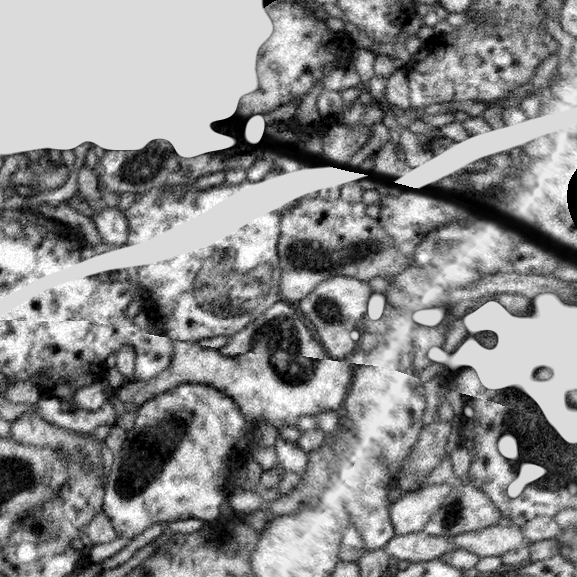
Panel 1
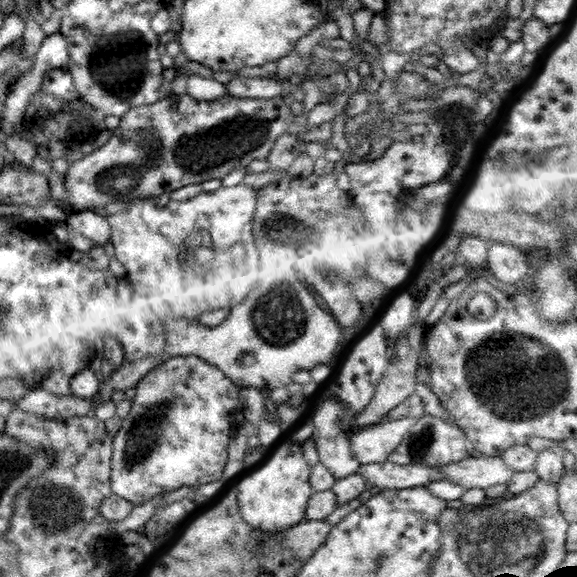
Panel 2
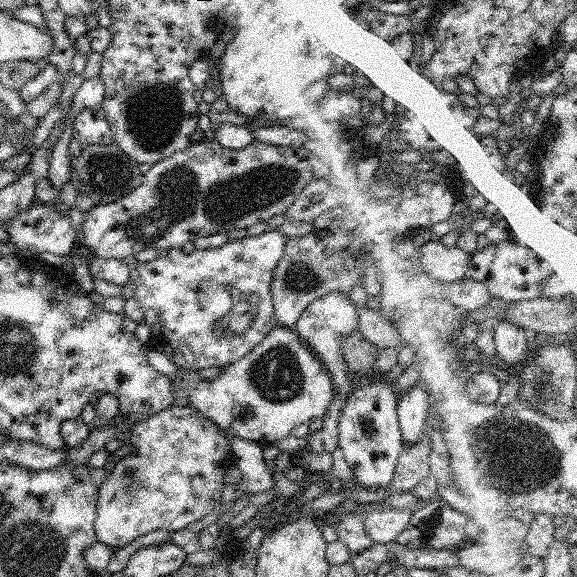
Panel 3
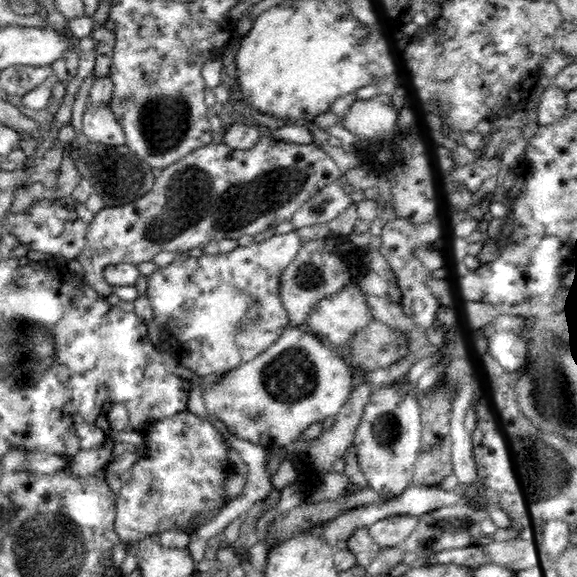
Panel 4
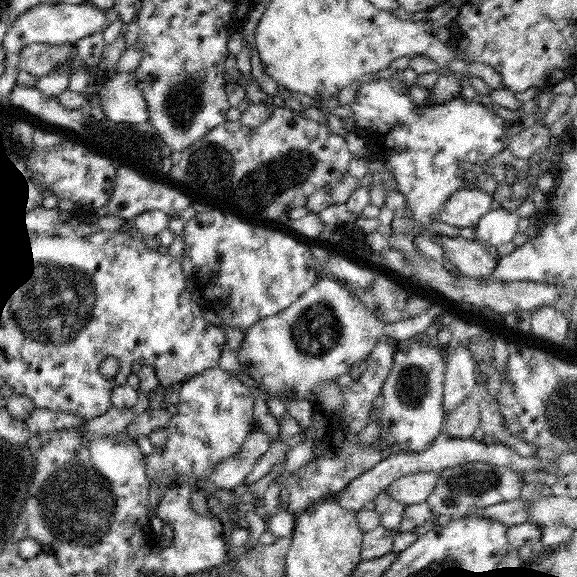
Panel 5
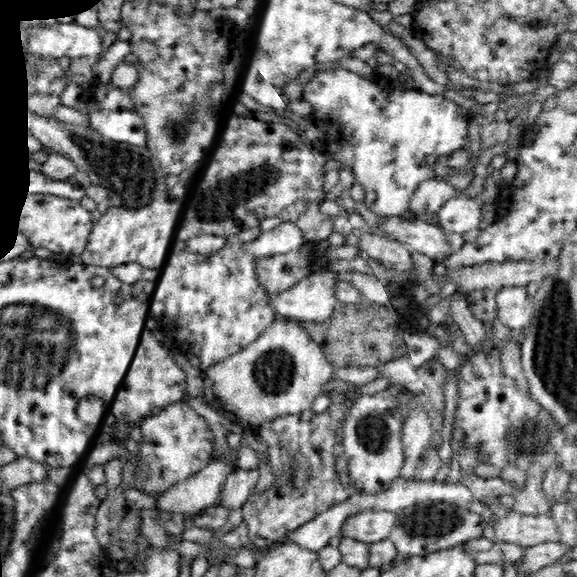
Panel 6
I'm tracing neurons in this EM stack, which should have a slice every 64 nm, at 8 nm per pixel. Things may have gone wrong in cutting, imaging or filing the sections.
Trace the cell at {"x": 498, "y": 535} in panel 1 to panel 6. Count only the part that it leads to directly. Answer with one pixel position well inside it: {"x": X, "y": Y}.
{"x": 523, "y": 530}

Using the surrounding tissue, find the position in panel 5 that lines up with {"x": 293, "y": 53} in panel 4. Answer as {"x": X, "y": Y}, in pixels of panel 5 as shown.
{"x": 307, "y": 31}

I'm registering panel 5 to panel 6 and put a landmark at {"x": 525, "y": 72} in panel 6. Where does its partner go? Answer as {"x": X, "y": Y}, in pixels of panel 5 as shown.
{"x": 564, "y": 74}

